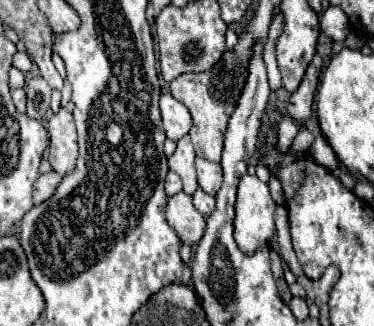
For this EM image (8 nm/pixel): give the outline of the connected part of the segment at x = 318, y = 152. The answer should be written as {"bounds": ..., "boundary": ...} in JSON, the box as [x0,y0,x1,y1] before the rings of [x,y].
{"bounds":[310,136,342,170],"boundary":[[[322,136],[322,138],[314,138],[310,150],[312,150],[310,156],[312,156],[318,164],[326,166],[328,170],[334,170],[334,168],[340,168],[340,166],[342,166],[340,160],[336,158],[336,152],[332,150],[332,146],[328,146],[328,140],[326,140],[324,136]]]}

